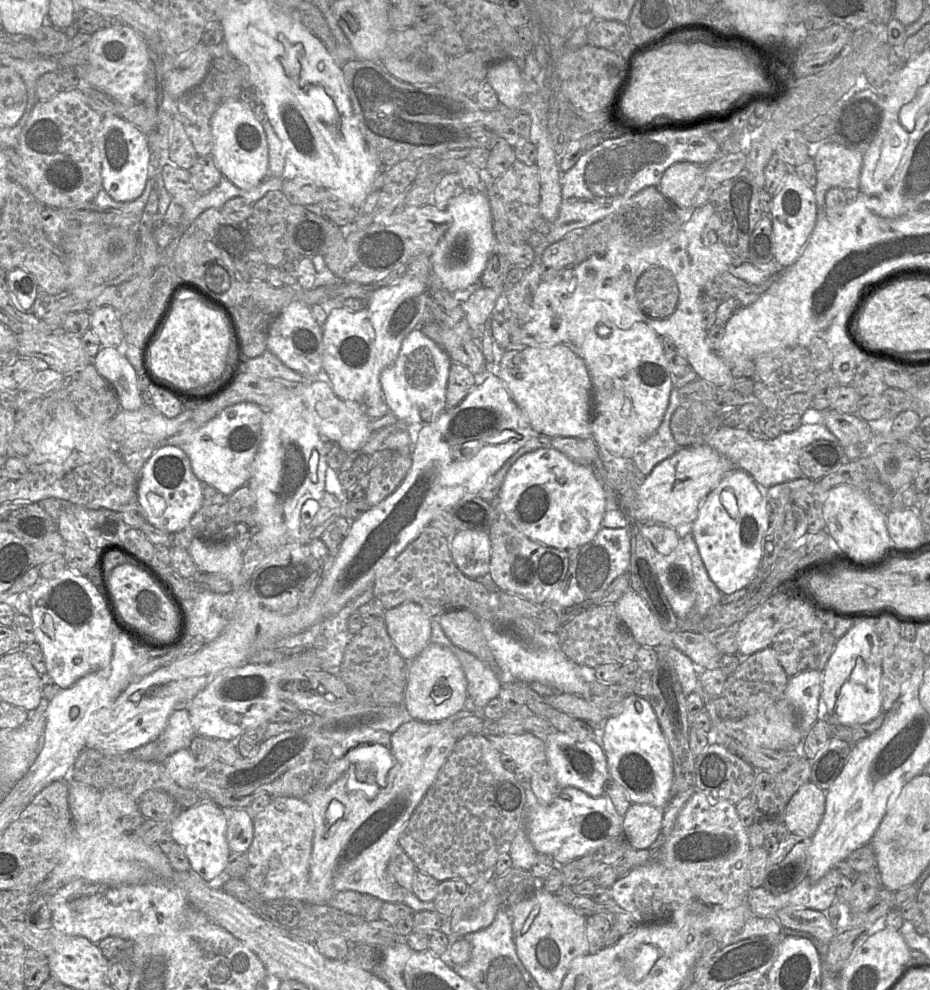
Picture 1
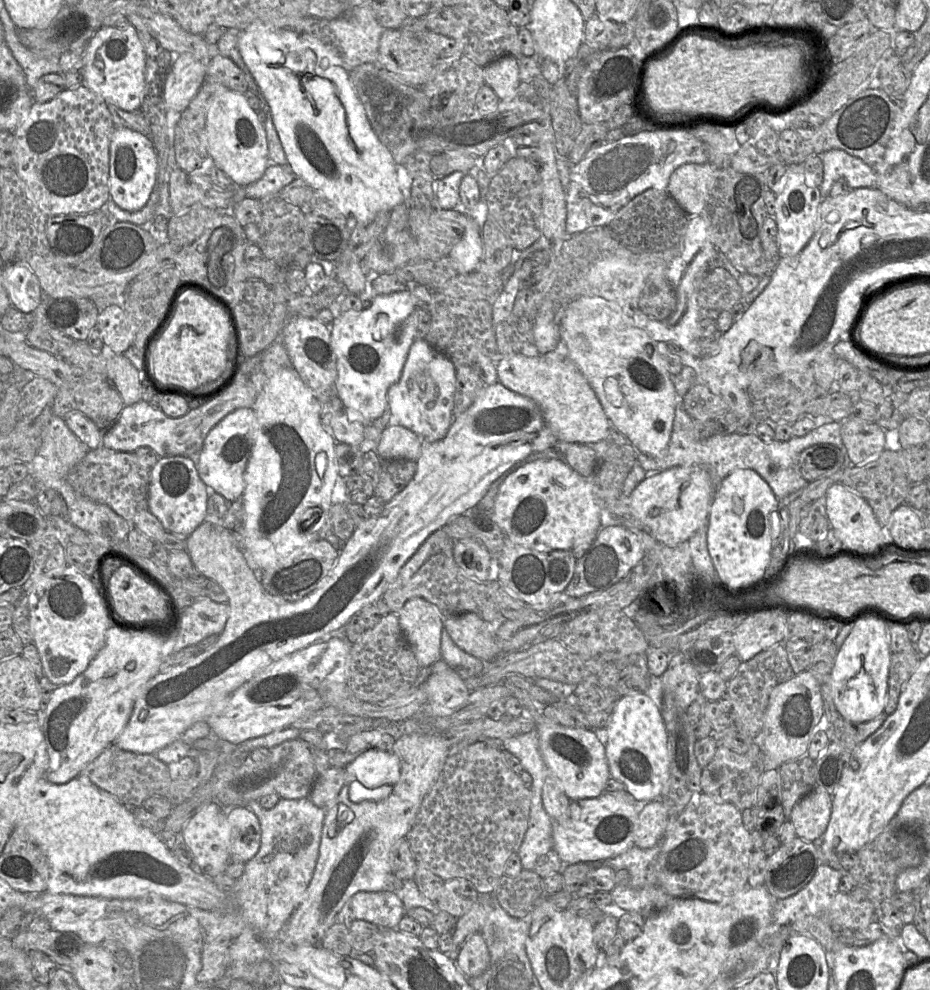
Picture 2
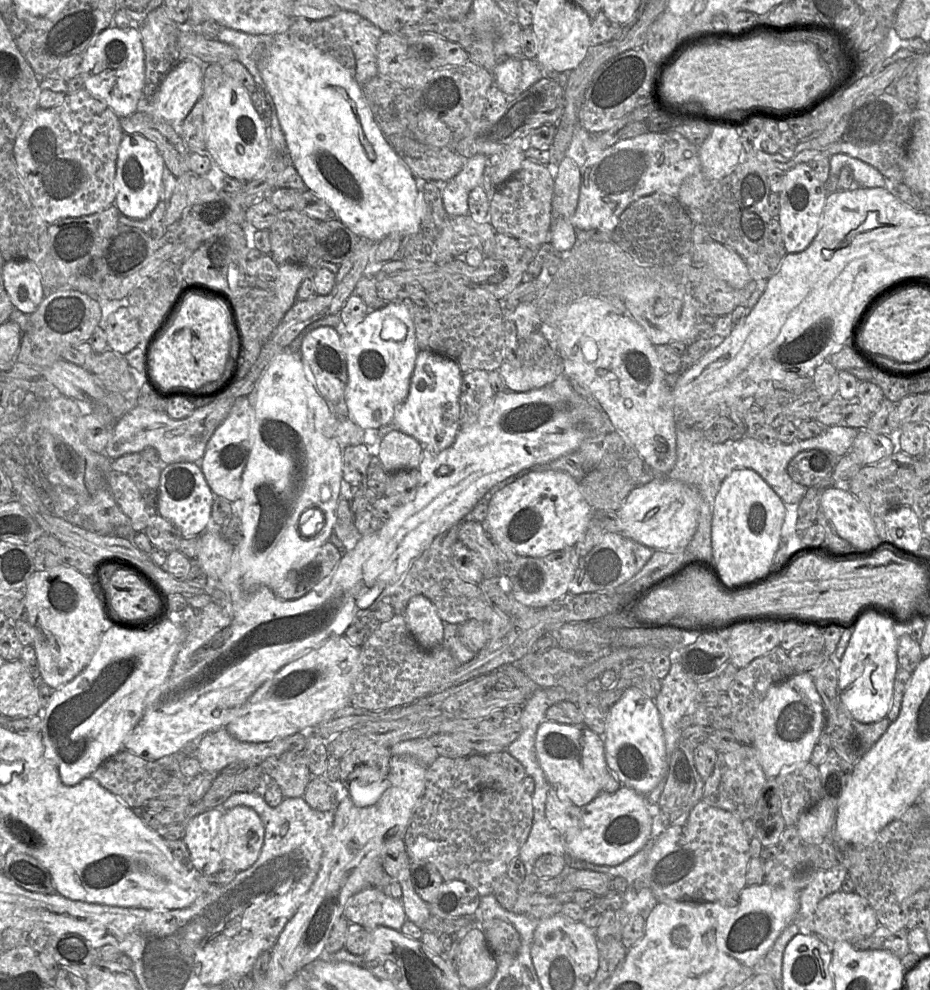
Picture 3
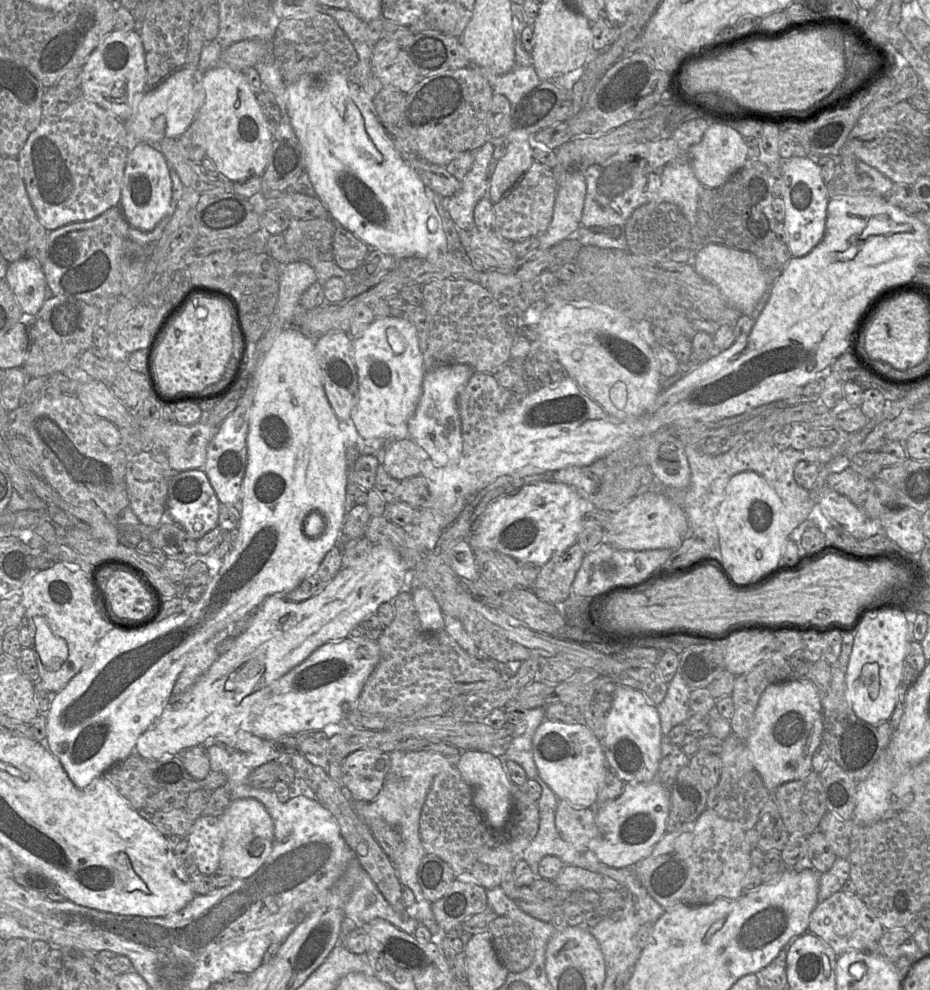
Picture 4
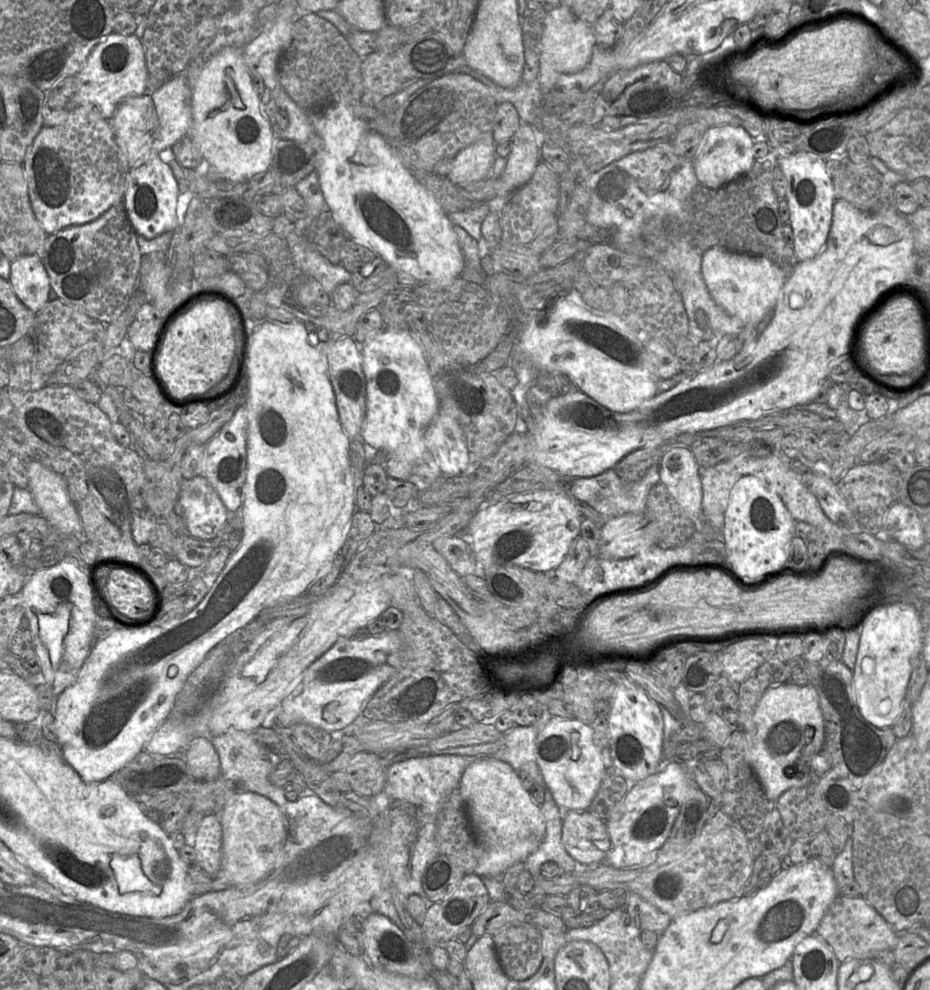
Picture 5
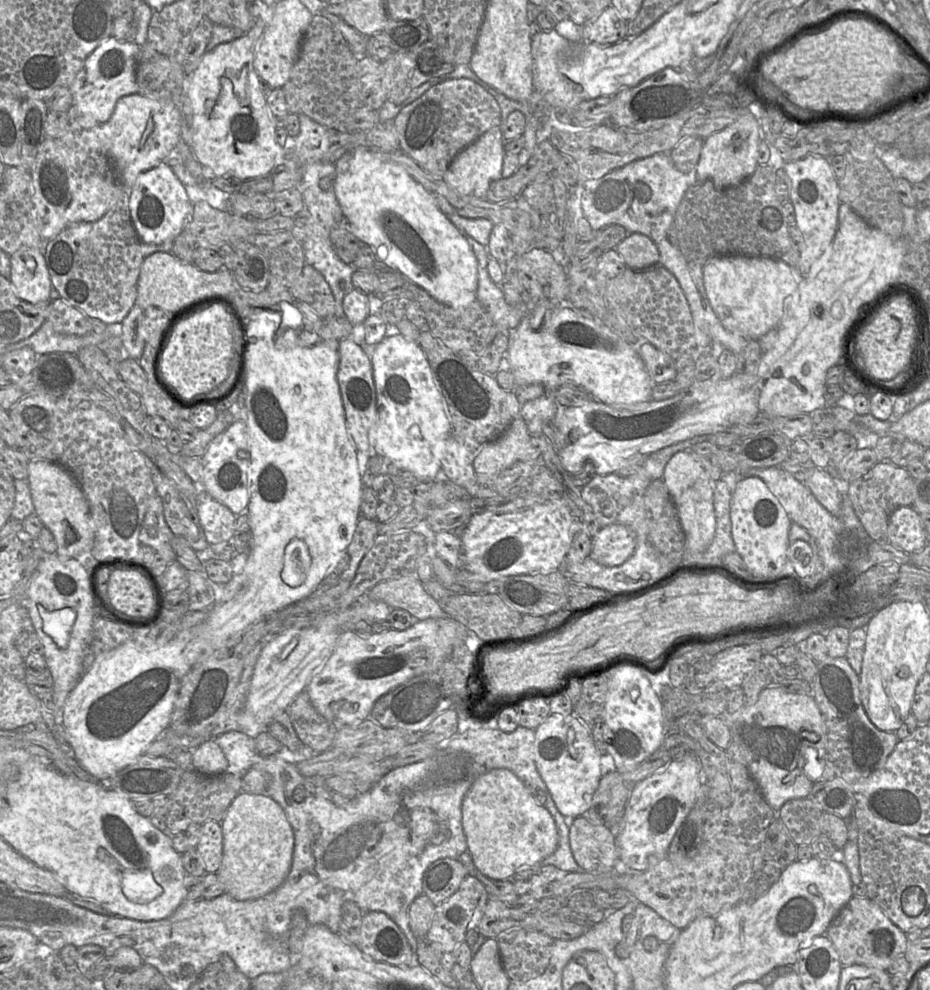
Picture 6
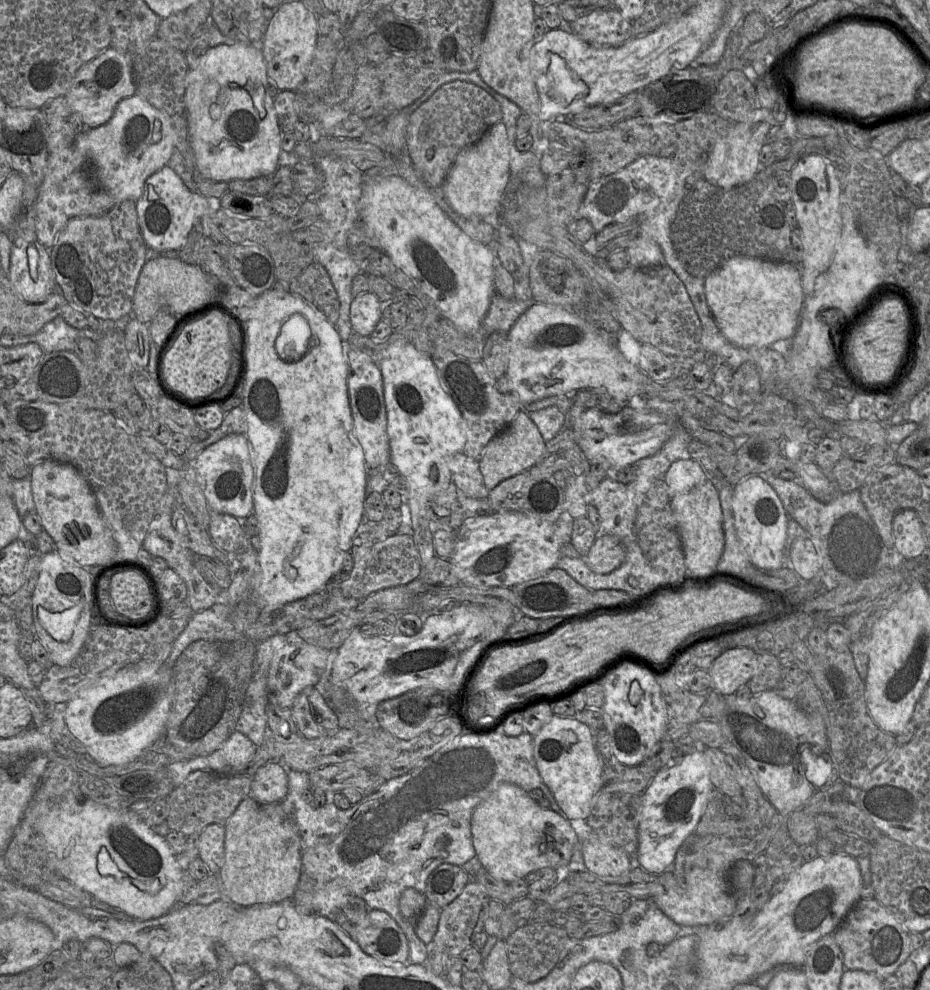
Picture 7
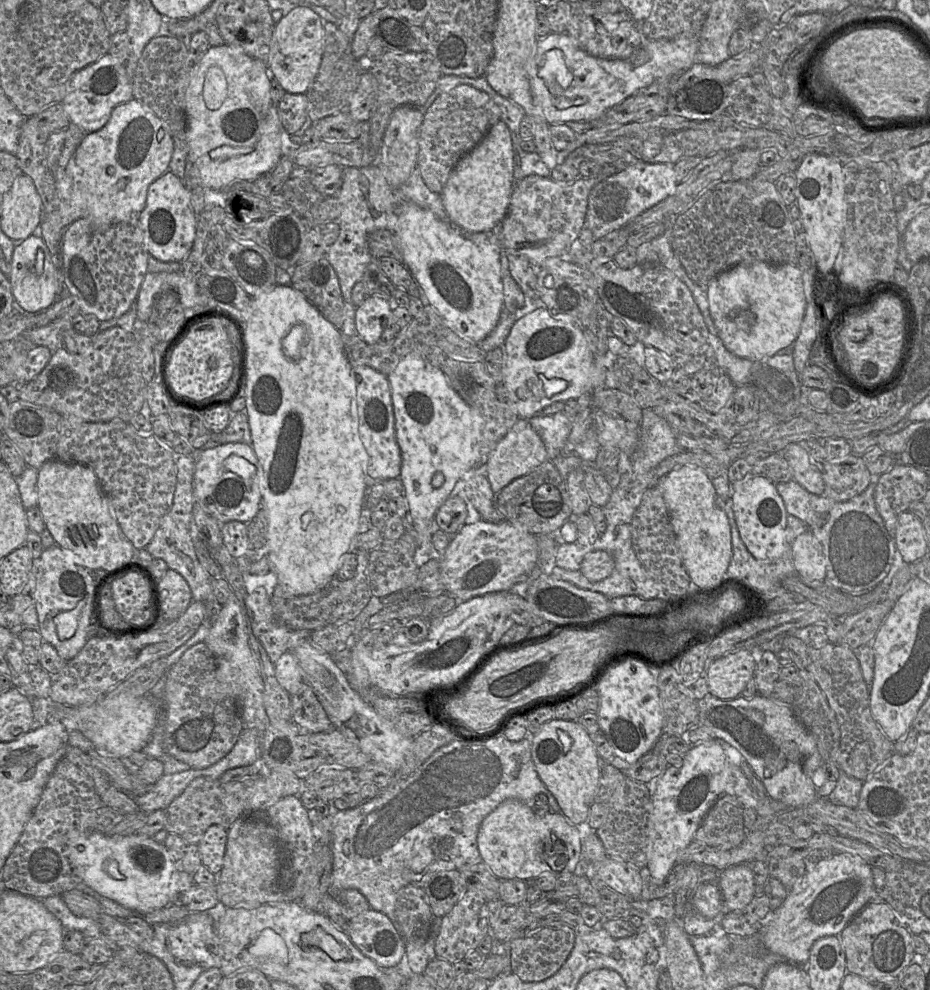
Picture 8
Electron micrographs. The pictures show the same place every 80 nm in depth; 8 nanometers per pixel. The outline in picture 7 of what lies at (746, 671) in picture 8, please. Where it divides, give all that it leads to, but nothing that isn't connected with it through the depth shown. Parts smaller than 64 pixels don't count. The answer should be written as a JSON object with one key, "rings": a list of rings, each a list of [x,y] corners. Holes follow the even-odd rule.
{"rings":[[[747,647],[726,649],[708,670],[711,689],[722,696],[735,694],[738,688],[747,684],[754,675],[758,657],[755,651]]]}

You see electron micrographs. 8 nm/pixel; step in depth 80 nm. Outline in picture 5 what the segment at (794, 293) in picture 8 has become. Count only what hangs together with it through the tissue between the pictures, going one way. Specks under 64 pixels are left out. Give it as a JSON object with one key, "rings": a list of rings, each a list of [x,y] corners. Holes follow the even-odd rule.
{"rings":[[[710,248],[702,254],[701,272],[713,300],[745,324],[756,324],[773,311],[787,274],[763,256]]]}

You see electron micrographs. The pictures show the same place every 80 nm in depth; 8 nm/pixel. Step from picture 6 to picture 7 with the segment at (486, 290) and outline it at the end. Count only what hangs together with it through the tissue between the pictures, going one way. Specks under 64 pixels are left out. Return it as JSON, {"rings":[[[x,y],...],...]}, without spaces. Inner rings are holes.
{"rings":[[[495,293],[483,320],[486,338],[496,331],[508,333],[533,304],[535,304],[533,300],[506,299]]]}

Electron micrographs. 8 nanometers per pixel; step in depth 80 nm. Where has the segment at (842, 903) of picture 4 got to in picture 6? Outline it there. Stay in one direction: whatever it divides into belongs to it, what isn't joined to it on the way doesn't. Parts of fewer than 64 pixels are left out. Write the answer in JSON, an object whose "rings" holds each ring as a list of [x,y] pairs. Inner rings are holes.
{"rings":[[[852,897],[830,923],[825,935],[833,943],[843,967],[864,965],[887,970],[897,957],[904,956],[908,942],[906,933],[869,898]]]}

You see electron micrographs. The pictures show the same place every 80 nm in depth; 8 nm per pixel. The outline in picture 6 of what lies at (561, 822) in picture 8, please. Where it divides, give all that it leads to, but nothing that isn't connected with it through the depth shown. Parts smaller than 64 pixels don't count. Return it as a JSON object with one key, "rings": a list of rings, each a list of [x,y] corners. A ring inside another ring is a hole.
{"rings":[[[505,768],[487,771],[473,781],[462,802],[462,826],[474,865],[482,874],[496,880],[513,879],[519,869],[536,867],[558,845],[558,832],[551,814]]]}

